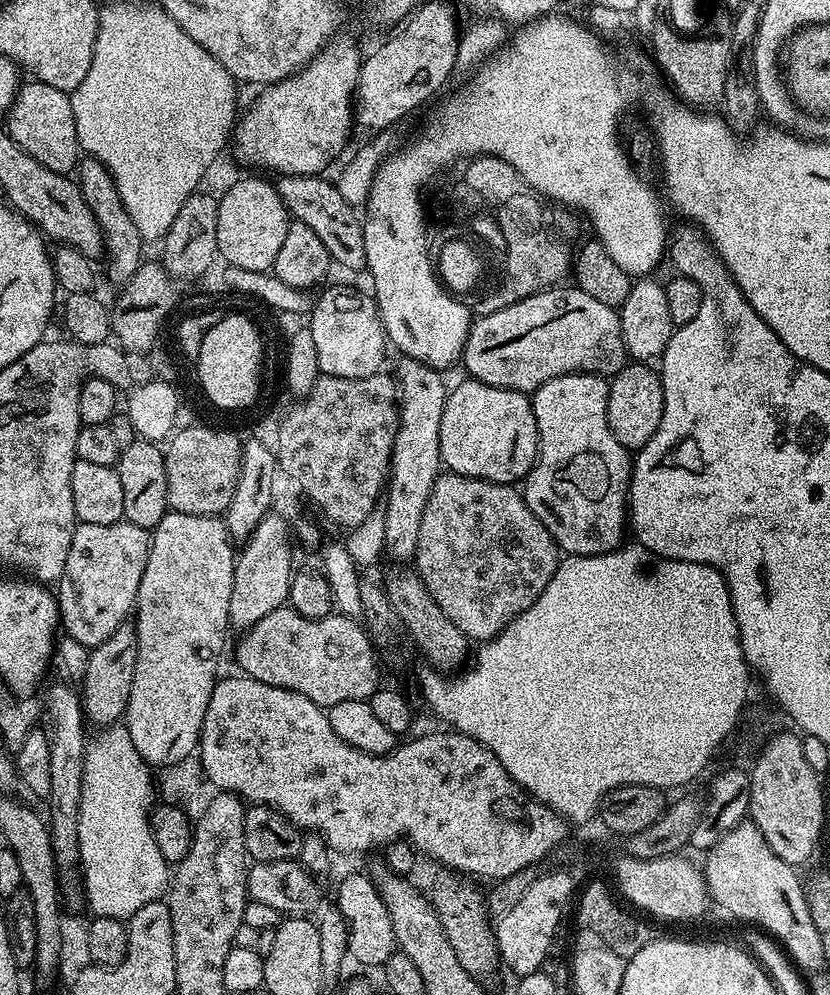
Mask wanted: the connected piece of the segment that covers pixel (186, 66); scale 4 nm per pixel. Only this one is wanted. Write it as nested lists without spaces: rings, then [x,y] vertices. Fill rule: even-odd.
[[[108,4],[100,8],[100,25],[90,70],[86,70],[86,78],[82,78],[80,85],[70,93],[74,110],[74,126],[81,149],[91,159],[102,162],[106,166],[106,170],[110,170],[110,174],[118,186],[122,206],[126,206],[126,214],[130,214],[134,226],[138,226],[138,234],[144,241],[163,241],[170,226],[174,223],[174,218],[178,215],[178,210],[182,209],[182,204],[201,187],[199,184],[203,182],[208,167],[219,158],[224,143],[227,140],[229,143],[234,132],[234,125],[238,120],[236,88],[238,89],[237,81],[233,80],[232,75],[226,70],[226,66],[222,66],[222,62],[218,62],[218,58],[214,58],[214,54],[210,54],[205,48],[198,46],[198,42],[194,42],[194,38],[190,38],[190,34],[186,34],[182,30],[182,26],[178,26],[178,22],[174,22],[174,18],[170,18],[163,7],[155,8],[152,4]]]

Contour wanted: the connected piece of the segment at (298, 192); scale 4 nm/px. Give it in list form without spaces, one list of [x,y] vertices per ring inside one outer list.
[[[281,175],[275,181],[278,194],[287,206],[289,213],[299,223],[310,226],[318,238],[322,238],[322,246],[332,255],[333,261],[352,272],[363,273],[368,267],[366,262],[366,238],[362,216],[357,209],[342,198],[342,194],[331,179],[324,180],[323,175],[318,176],[285,176]]]

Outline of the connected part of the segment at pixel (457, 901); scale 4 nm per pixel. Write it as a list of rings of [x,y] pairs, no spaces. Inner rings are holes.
[[[444,875],[448,876],[442,877],[430,891],[432,907],[441,915],[440,921],[446,930],[446,938],[450,946],[454,946],[454,954],[458,954],[458,962],[466,966],[471,976],[484,978],[487,972],[495,970],[496,964],[498,968],[496,934],[490,923],[485,893],[479,892],[474,885],[467,884],[472,882],[459,875]]]

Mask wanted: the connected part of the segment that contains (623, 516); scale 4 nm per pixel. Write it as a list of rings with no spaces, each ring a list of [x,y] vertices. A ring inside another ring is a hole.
[[[571,372],[547,380],[530,396],[540,446],[536,463],[523,481],[522,495],[542,526],[546,526],[548,533],[556,539],[557,548],[570,556],[606,554],[625,543],[628,518],[626,493],[628,483],[632,481],[633,457],[629,449],[624,448],[618,438],[614,438],[608,425],[608,385],[605,377],[595,376],[592,372]]]

